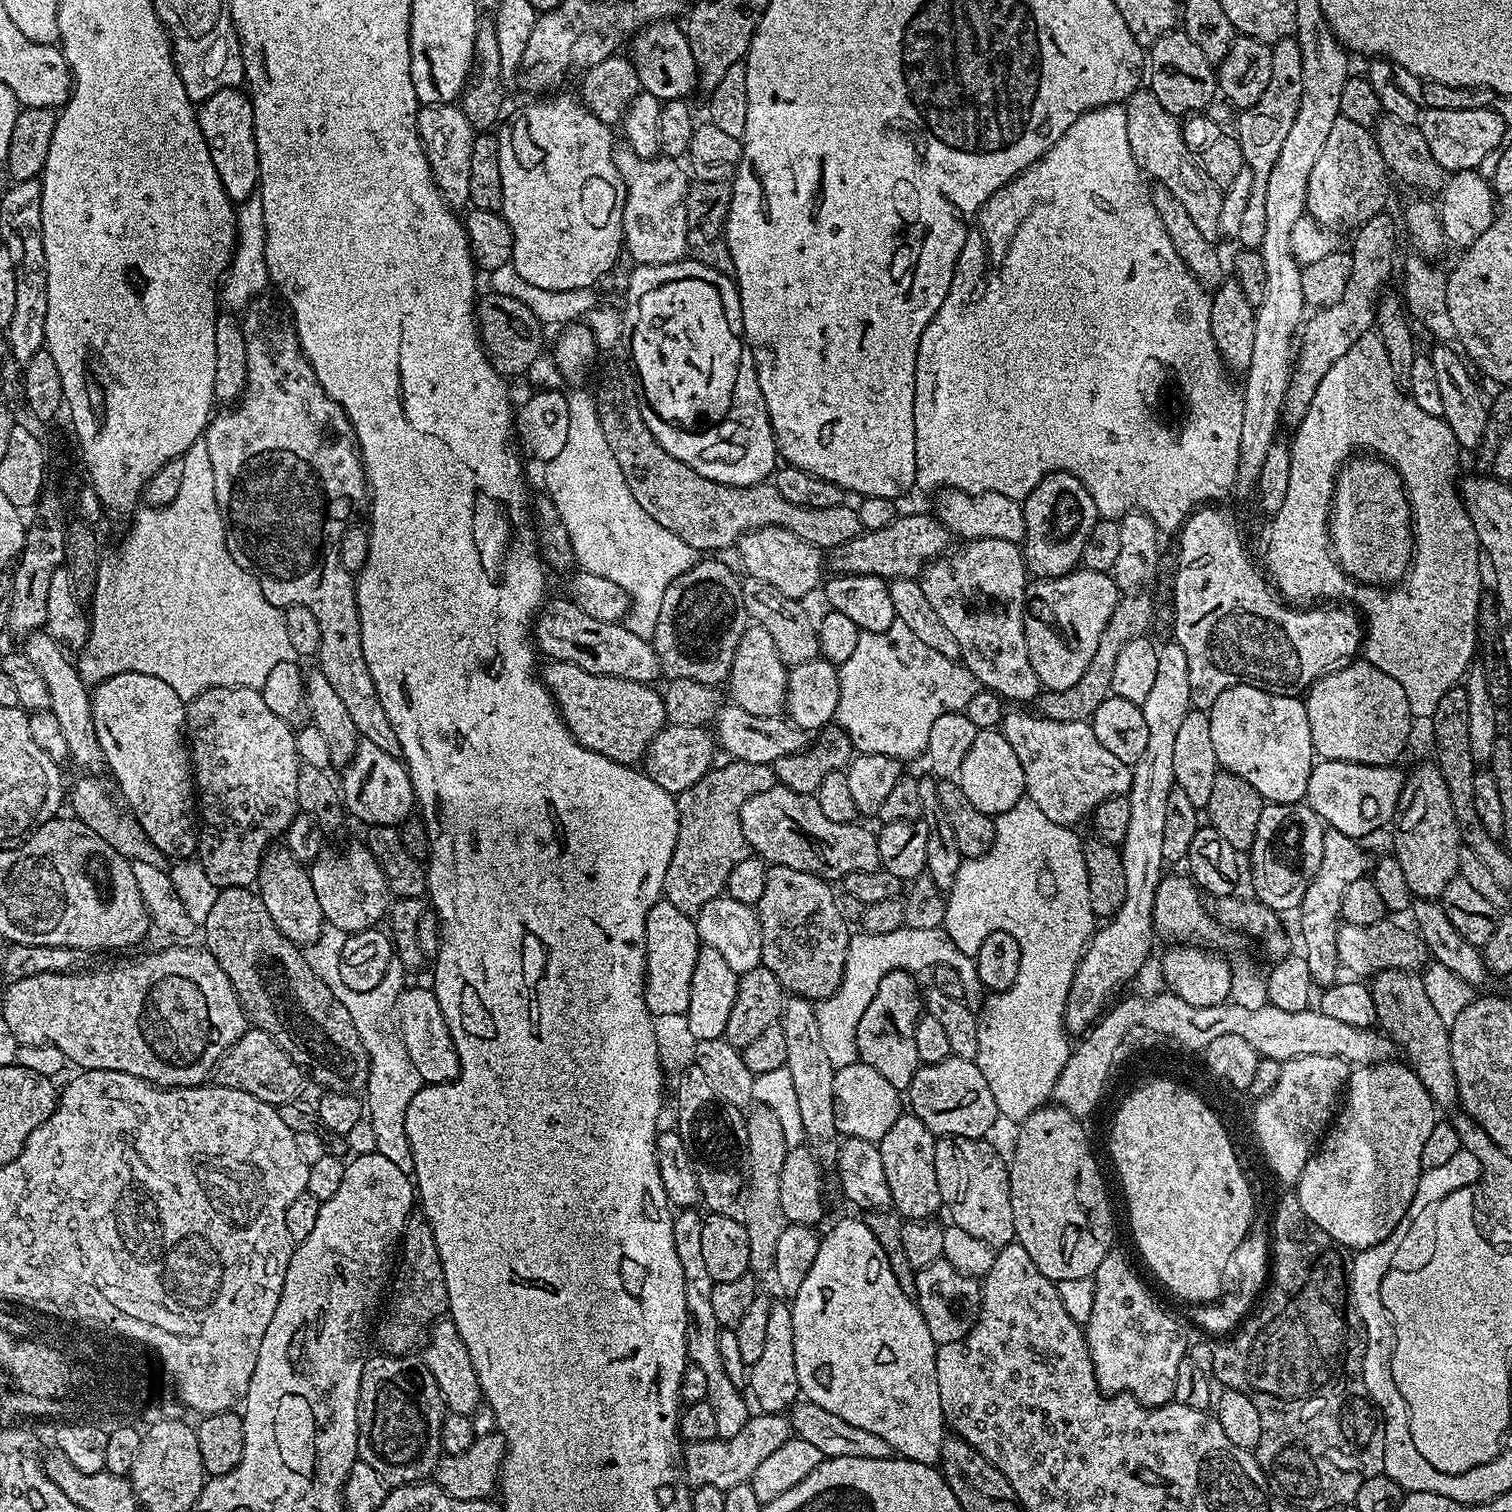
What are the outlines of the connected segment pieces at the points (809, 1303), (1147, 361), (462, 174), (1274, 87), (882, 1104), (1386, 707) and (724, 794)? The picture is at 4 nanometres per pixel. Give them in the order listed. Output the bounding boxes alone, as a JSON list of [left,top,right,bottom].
[[790,1219,946,1465],[914,106,1240,534],[417,104,475,210],[1234,38,1302,250],[833,1060,902,1143],[1306,658,1414,767],[663,759,777,914]]

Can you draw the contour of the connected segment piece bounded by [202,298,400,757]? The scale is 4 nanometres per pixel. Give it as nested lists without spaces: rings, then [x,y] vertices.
[[[260,298],[255,301],[247,309],[246,315],[243,317],[242,320],[242,327],[244,329],[244,337],[246,338],[246,354],[248,355],[248,387],[244,390],[244,395],[240,397],[238,401],[238,407],[240,409],[237,412],[228,412],[232,410],[220,410],[224,412],[217,411],[215,415],[209,419],[208,425],[204,430],[204,434],[202,437],[202,443],[206,446],[207,452],[210,453],[210,466],[214,470],[214,498],[218,502],[218,510],[220,511],[220,516],[224,520],[224,537],[226,538],[226,546],[230,550],[230,558],[234,558],[234,562],[238,562],[238,566],[242,566],[242,570],[246,570],[250,575],[255,578],[256,581],[262,586],[262,594],[266,594],[266,602],[270,602],[274,605],[275,608],[279,608],[281,610],[285,608],[289,608],[290,606],[294,606],[297,604],[298,606],[306,606],[306,610],[310,610],[310,614],[314,614],[314,618],[318,618],[318,626],[322,630],[322,646],[320,647],[318,653],[318,661],[320,660],[320,664],[318,664],[318,670],[322,674],[326,674],[326,682],[330,682],[330,686],[334,686],[334,690],[338,693],[338,698],[342,698],[342,702],[346,706],[346,711],[349,712],[351,720],[354,722],[354,726],[360,731],[361,737],[365,740],[369,740],[370,742],[374,742],[374,746],[378,746],[382,750],[386,750],[392,756],[399,757],[400,756],[400,743],[398,742],[398,738],[394,734],[394,730],[390,726],[390,718],[386,718],[386,710],[382,710],[382,702],[378,698],[378,694],[376,693],[376,687],[374,686],[374,682],[372,681],[372,675],[370,674],[370,670],[366,666],[366,658],[362,654],[362,634],[360,633],[360,615],[358,614],[358,606],[356,605],[356,582],[353,576],[353,573],[347,572],[344,569],[342,562],[340,561],[340,540],[344,536],[344,532],[350,525],[353,523],[352,515],[355,514],[356,511],[359,510],[360,507],[365,507],[366,501],[369,499],[370,496],[370,489],[366,483],[366,477],[364,475],[364,468],[362,465],[362,461],[360,459],[360,446],[356,442],[356,431],[352,428],[352,423],[348,420],[348,416],[344,413],[344,407],[341,404],[335,404],[330,397],[324,392],[323,386],[318,382],[318,378],[314,374],[314,370],[309,366],[308,359],[305,358],[303,350],[300,348],[300,339],[296,336],[296,329],[295,327],[288,326],[288,328],[280,328],[280,308],[281,305],[279,303],[271,304],[270,301],[264,300],[265,298]]]

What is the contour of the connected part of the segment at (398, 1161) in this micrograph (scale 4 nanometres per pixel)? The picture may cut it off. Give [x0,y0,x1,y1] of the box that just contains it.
[346,960,424,1169]

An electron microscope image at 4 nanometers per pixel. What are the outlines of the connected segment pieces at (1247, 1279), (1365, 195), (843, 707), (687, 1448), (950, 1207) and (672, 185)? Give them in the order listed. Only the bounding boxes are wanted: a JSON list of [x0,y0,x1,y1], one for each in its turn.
[[1189,1219,1270,1336],[1306,115,1390,230],[835,620,982,762],[682,1414,793,1489],[934,1136,1016,1250],[612,146,690,265]]

